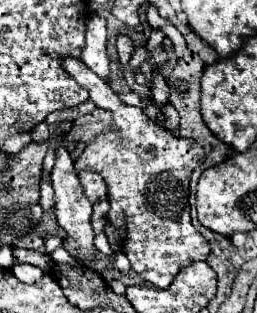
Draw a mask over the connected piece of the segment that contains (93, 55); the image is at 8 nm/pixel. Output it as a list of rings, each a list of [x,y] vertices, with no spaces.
[[[91,16],[87,22],[85,48],[83,48],[81,58],[95,74],[109,74],[109,82],[111,82],[113,76],[109,68],[109,56],[105,52],[105,42],[107,42],[105,20],[99,16]]]

